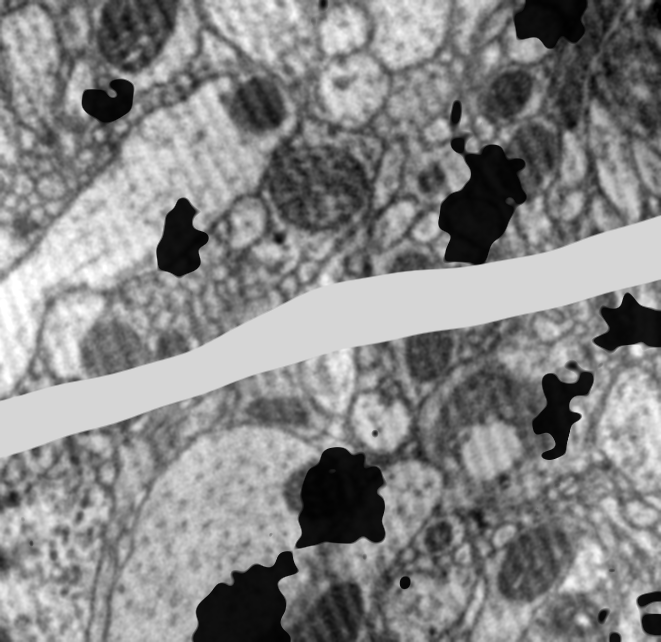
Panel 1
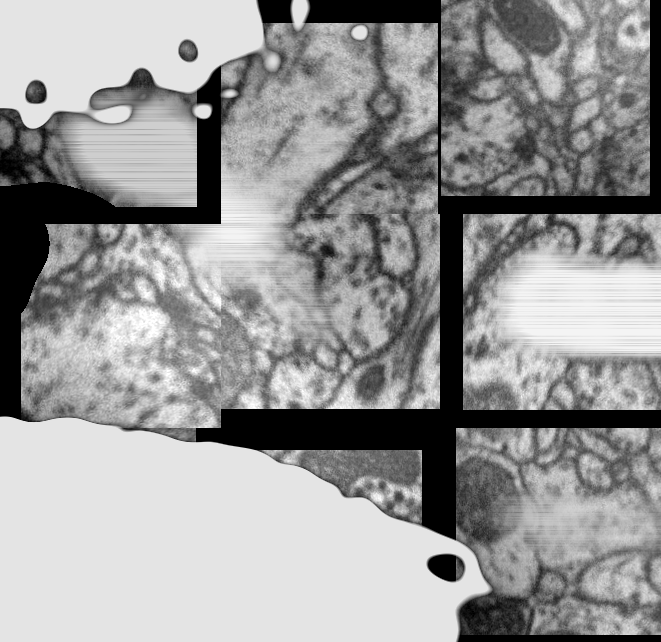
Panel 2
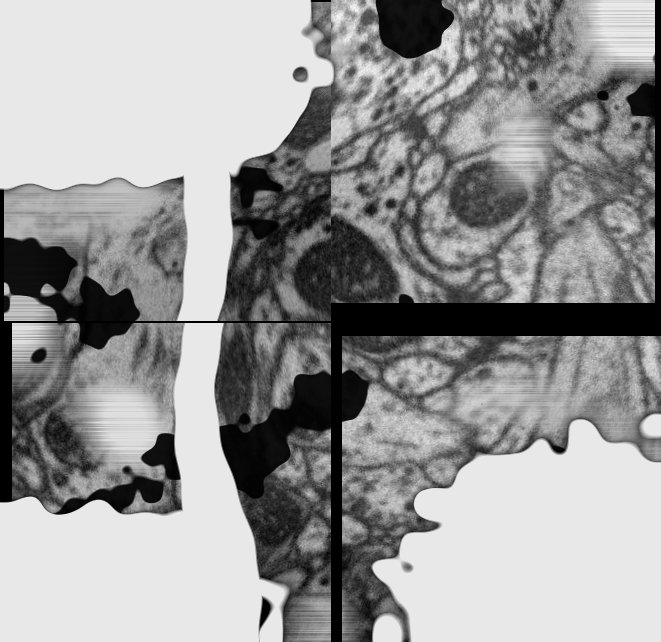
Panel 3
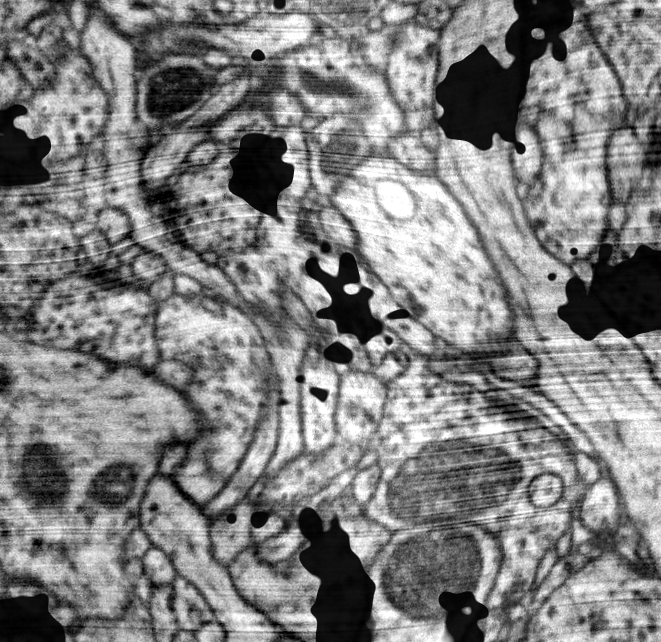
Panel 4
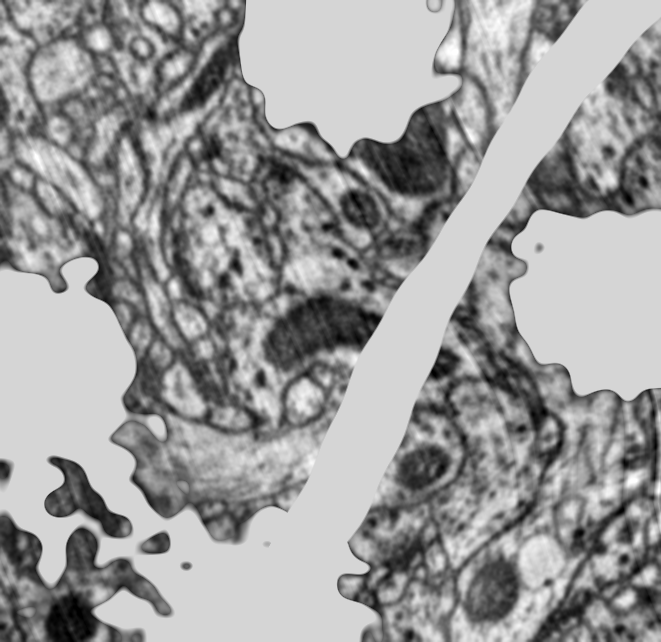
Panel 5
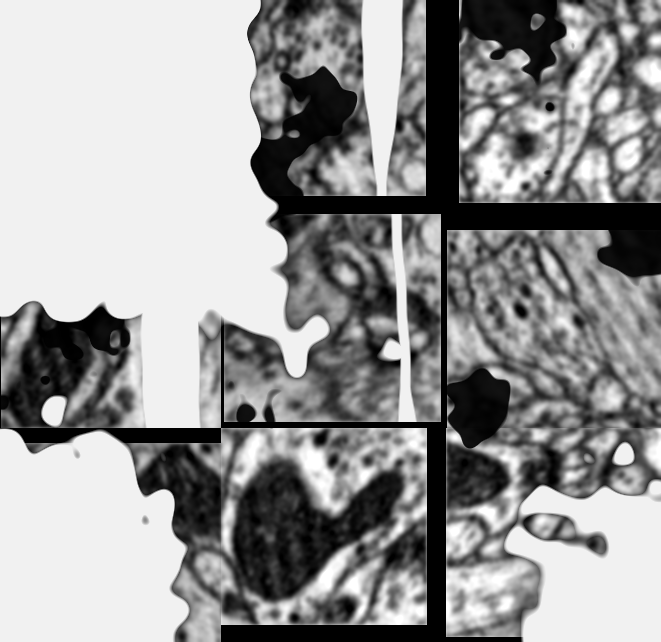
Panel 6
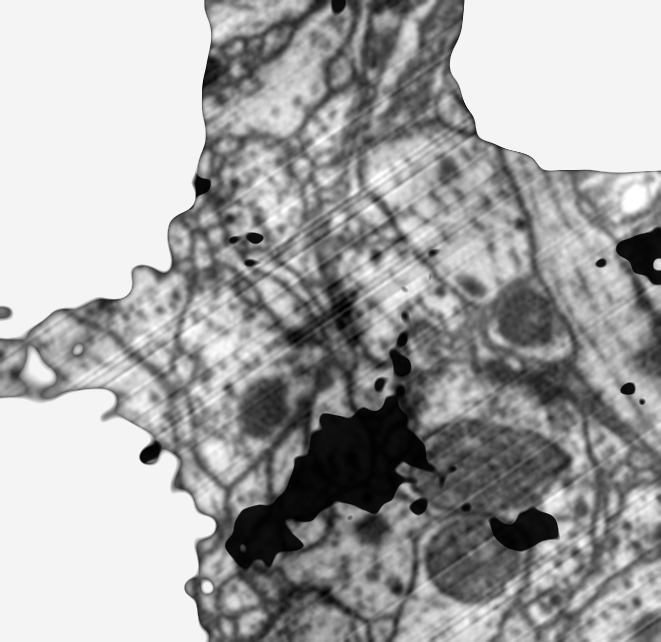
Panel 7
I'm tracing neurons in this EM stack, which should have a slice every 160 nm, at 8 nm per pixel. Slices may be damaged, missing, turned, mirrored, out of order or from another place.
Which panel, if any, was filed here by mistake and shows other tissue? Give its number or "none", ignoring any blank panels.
1

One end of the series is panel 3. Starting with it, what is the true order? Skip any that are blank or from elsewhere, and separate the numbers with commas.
3, 6, 5, 2, 4, 7

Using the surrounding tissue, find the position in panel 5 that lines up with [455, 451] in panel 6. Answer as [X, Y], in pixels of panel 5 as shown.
[292, 303]

